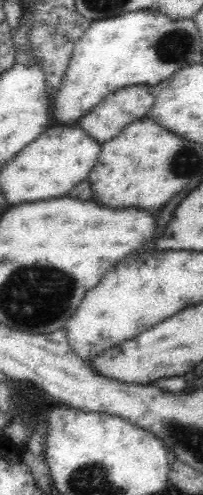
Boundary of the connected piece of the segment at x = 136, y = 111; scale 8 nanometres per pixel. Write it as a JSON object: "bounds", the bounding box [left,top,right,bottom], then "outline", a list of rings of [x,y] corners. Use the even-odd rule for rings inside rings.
{"bounds":[75,85,154,144],"outline":[[[129,85],[107,95],[102,103],[75,122],[87,135],[103,144],[117,136],[131,121],[147,117],[154,100],[150,87]]]}

